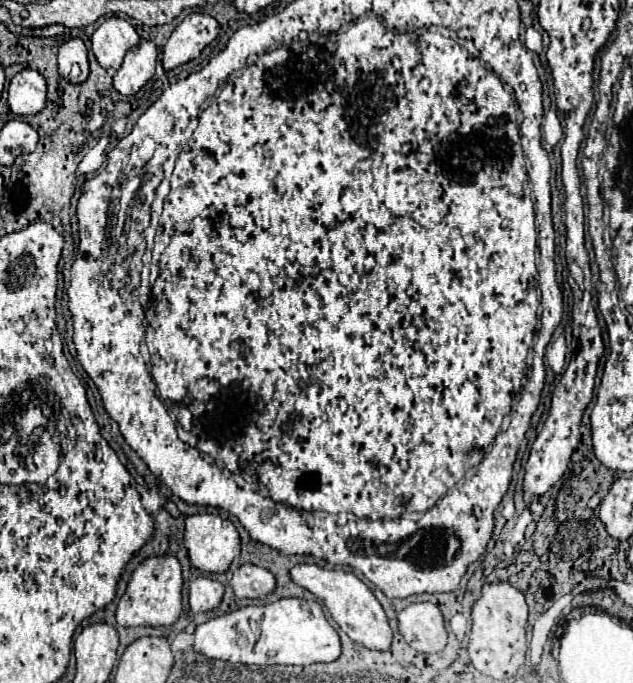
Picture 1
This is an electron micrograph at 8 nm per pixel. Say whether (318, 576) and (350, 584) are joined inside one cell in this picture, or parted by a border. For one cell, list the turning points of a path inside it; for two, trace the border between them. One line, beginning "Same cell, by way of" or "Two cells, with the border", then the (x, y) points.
Same cell, by way of (334, 584)

